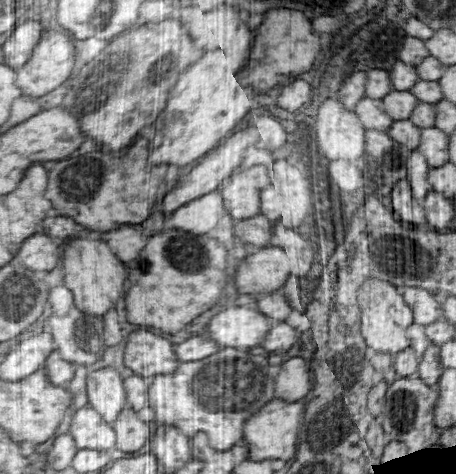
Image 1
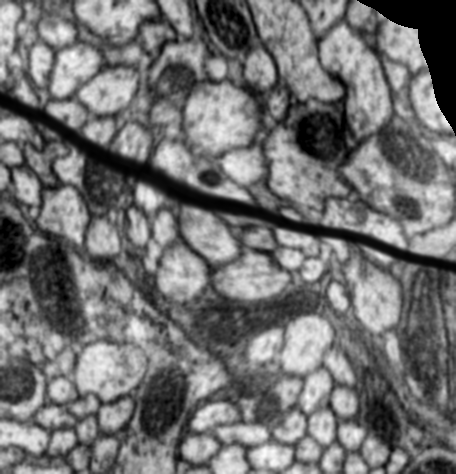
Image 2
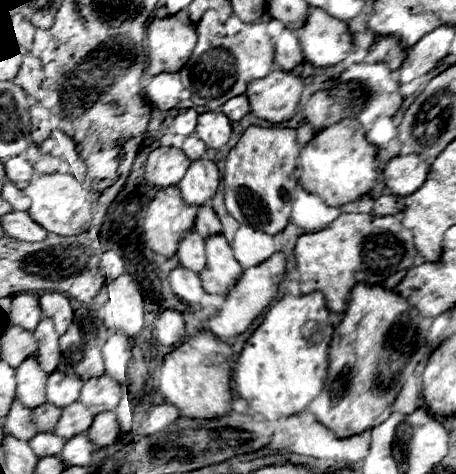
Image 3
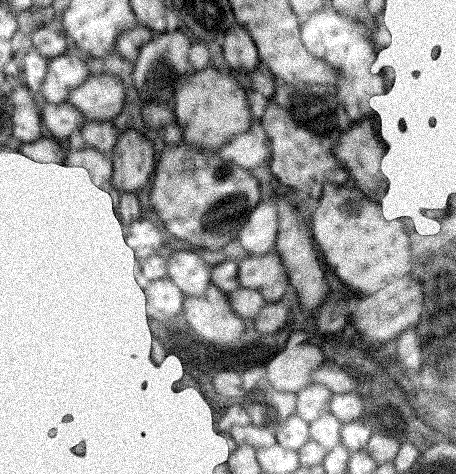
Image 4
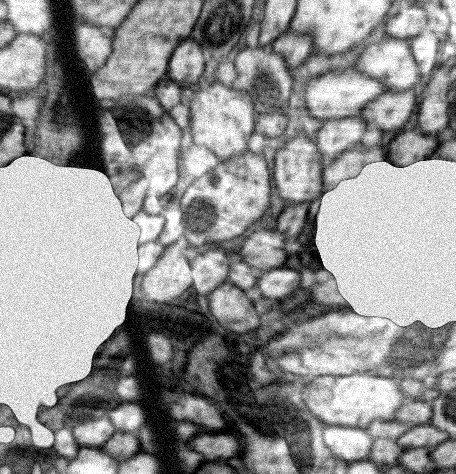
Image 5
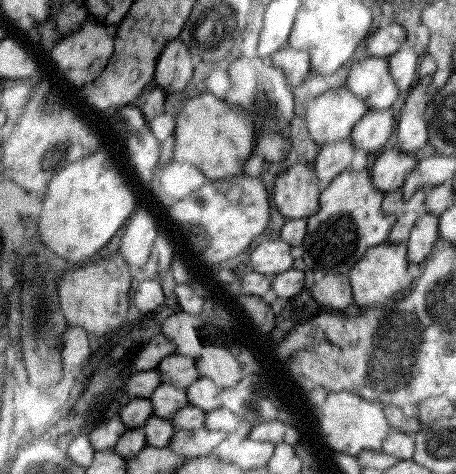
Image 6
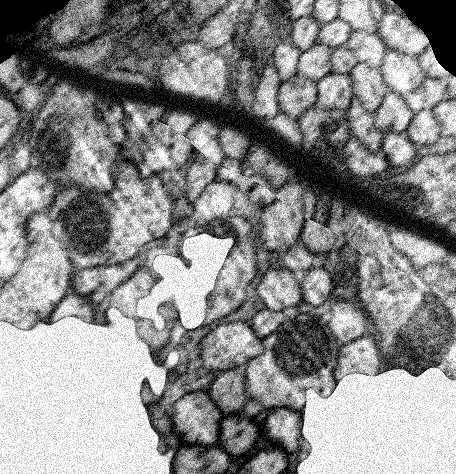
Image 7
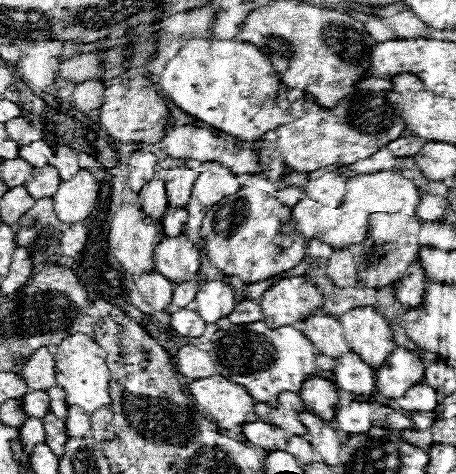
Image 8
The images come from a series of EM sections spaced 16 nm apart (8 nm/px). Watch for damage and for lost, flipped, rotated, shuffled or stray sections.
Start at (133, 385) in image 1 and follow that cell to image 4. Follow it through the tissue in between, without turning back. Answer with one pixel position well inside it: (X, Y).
(102, 136)

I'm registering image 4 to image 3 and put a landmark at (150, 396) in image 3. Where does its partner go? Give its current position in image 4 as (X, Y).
(386, 354)

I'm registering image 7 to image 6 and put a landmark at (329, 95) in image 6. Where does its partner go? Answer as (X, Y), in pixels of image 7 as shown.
(178, 428)

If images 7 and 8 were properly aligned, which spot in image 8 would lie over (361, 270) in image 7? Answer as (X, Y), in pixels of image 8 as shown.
(150, 339)

